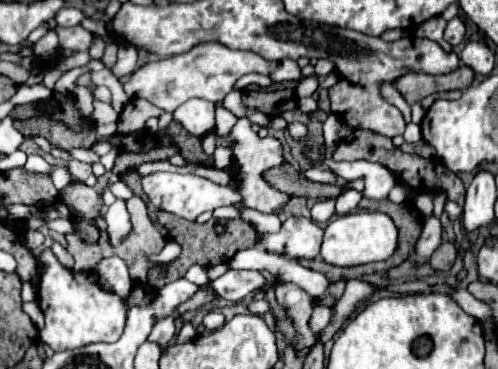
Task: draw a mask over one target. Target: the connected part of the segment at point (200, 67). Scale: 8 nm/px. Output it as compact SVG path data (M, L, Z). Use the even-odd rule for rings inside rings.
M202 42L188 52L162 58L158 62L148 62L134 70L130 78L124 82L124 92L128 98L144 98L152 102L154 106L162 108L164 112L174 112L180 104L184 104L190 98L202 98L202 100L214 100L216 134L220 138L230 138L230 130L238 118L226 108L222 108L222 98L232 90L234 82L244 74L264 74L272 82L284 82L284 80L300 80L300 68L294 60L284 58L278 62L270 62L254 52L244 50L230 50L222 46L220 42Z

